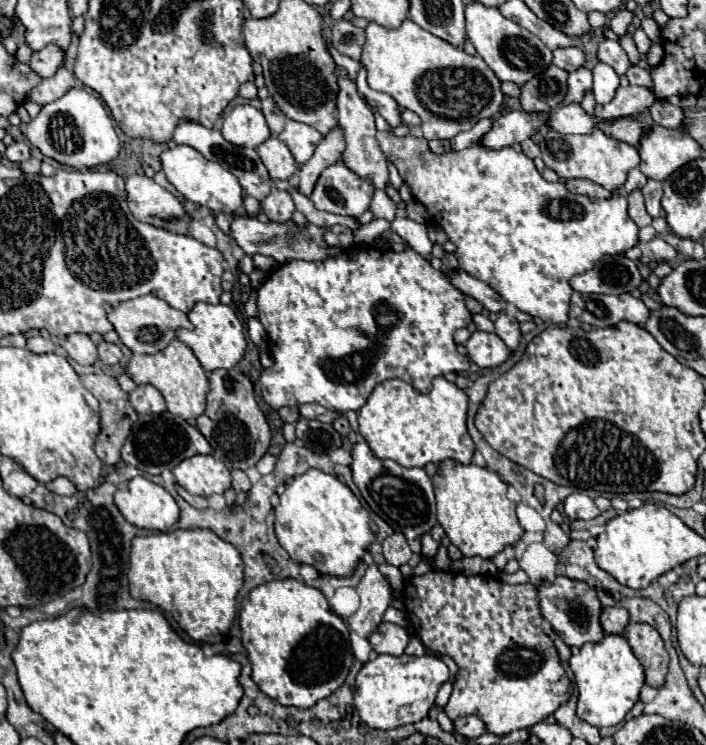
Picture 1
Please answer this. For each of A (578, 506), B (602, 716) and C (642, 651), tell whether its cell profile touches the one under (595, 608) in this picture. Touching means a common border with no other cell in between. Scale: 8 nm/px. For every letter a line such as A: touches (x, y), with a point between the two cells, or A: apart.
A: apart
B: touches (589, 642)
C: apart

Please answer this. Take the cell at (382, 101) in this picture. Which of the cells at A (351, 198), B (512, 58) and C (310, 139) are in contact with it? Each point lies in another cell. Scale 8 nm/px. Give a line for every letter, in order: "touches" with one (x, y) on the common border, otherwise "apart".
A: apart
B: apart
C: apart

